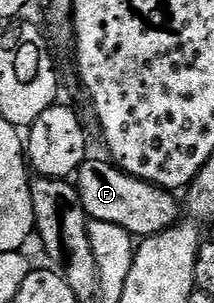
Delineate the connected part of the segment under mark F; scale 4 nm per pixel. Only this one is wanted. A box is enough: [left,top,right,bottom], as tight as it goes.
[76,158,180,238]

